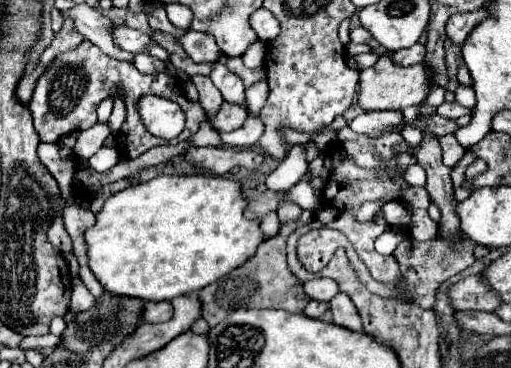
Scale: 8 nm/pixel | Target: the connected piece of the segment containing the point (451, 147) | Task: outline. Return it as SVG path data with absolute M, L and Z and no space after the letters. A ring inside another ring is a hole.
M447 135L447 137L441 137L439 139L439 145L443 149L443 163L447 167L453 167L461 157L463 157L463 147L457 143L455 135Z

